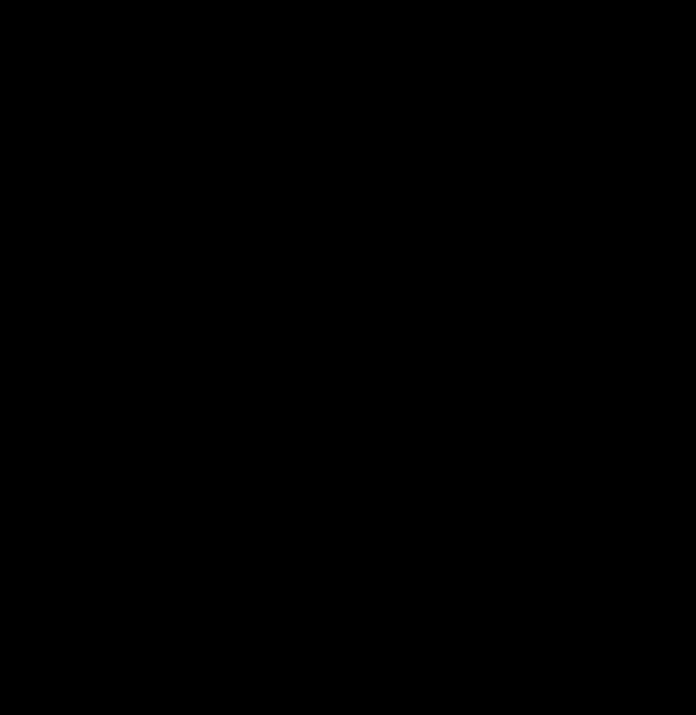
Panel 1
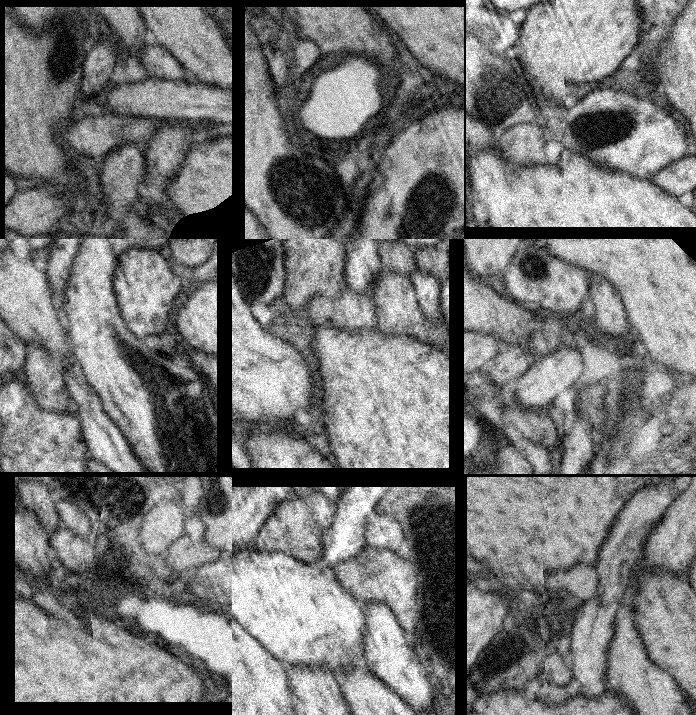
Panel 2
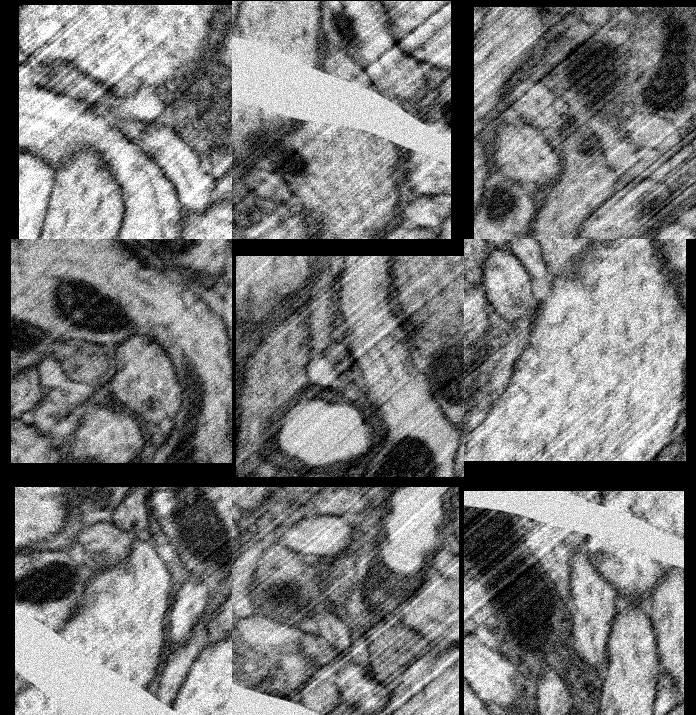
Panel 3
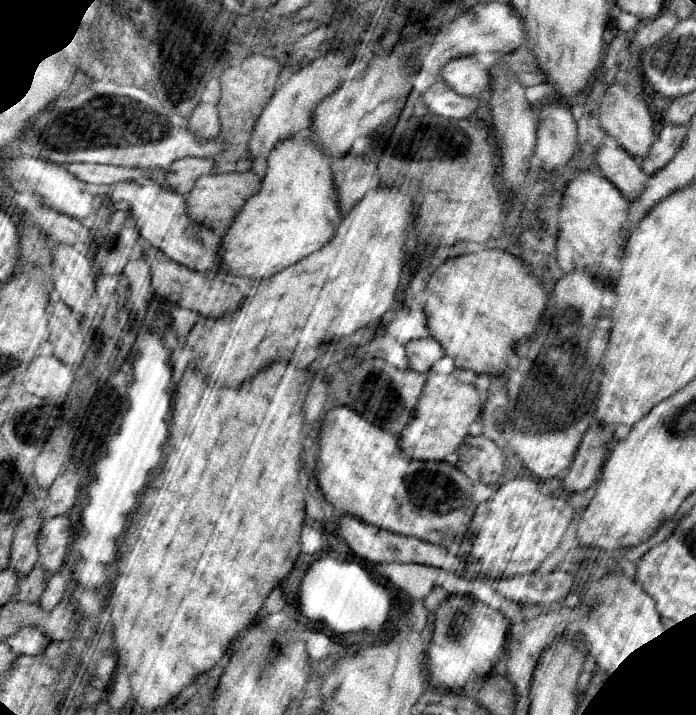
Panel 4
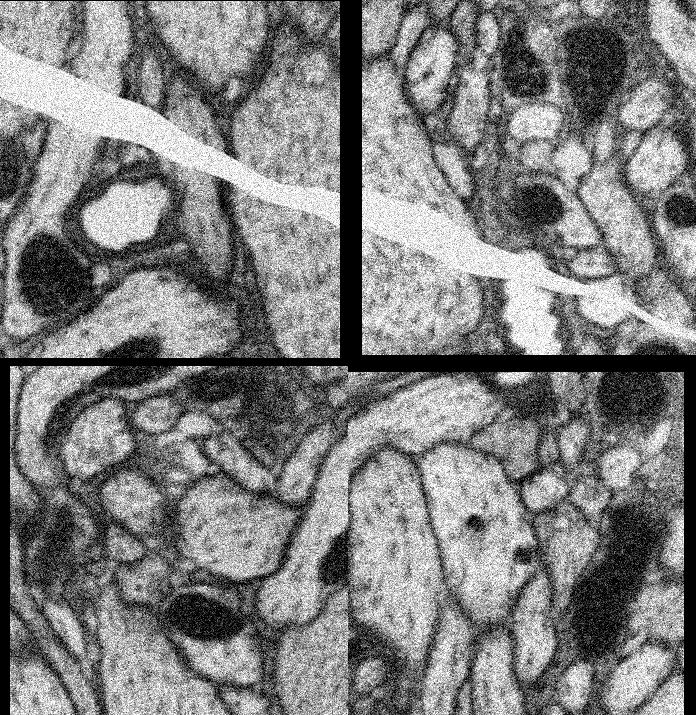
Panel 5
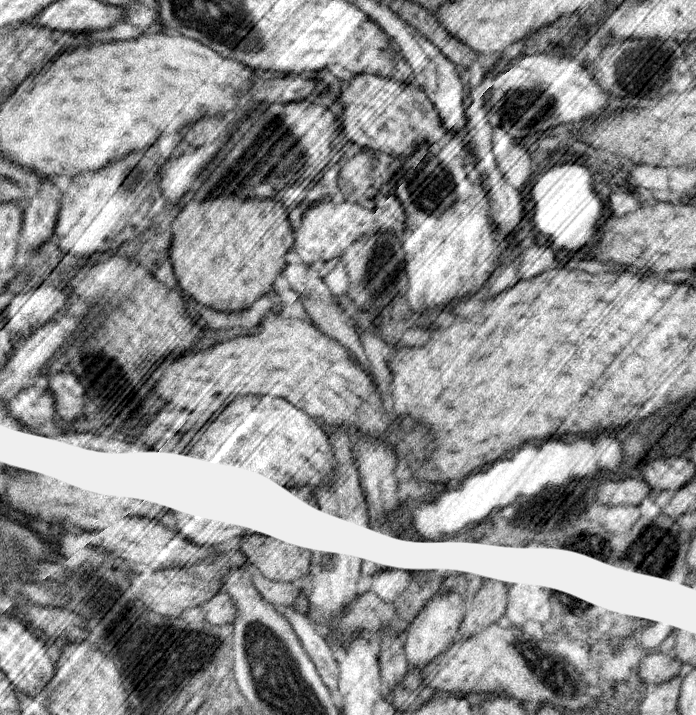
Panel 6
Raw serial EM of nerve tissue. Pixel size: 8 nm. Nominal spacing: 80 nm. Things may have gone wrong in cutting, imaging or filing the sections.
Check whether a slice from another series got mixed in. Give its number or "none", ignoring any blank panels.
none

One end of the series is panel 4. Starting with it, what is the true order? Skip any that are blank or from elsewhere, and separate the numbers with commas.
4, 6, 2, 3, 5

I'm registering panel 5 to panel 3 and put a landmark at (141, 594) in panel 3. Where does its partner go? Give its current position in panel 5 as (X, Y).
(117, 626)

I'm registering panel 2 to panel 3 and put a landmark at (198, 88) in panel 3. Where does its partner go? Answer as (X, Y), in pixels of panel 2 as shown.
(533, 629)

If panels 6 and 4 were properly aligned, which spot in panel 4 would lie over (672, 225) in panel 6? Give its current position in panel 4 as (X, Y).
(278, 680)

